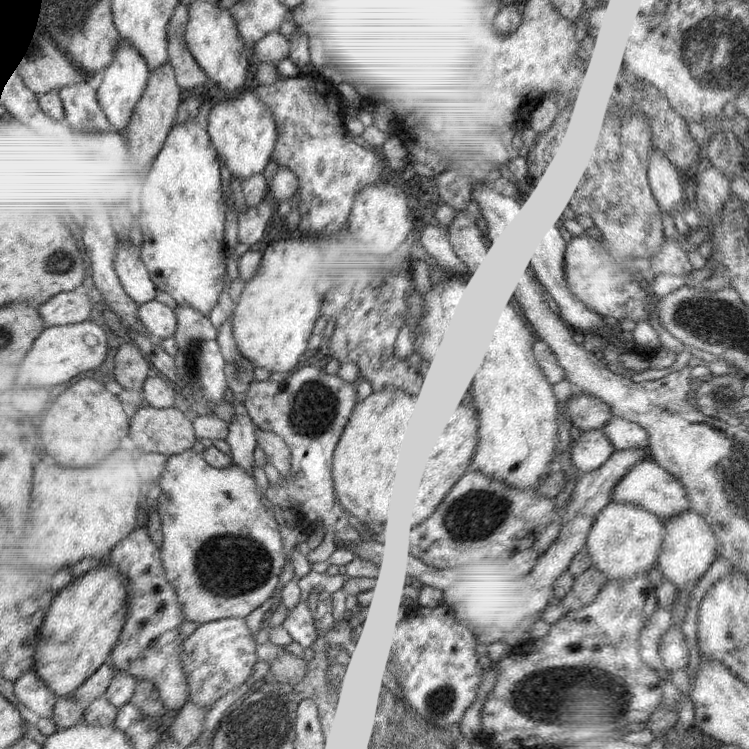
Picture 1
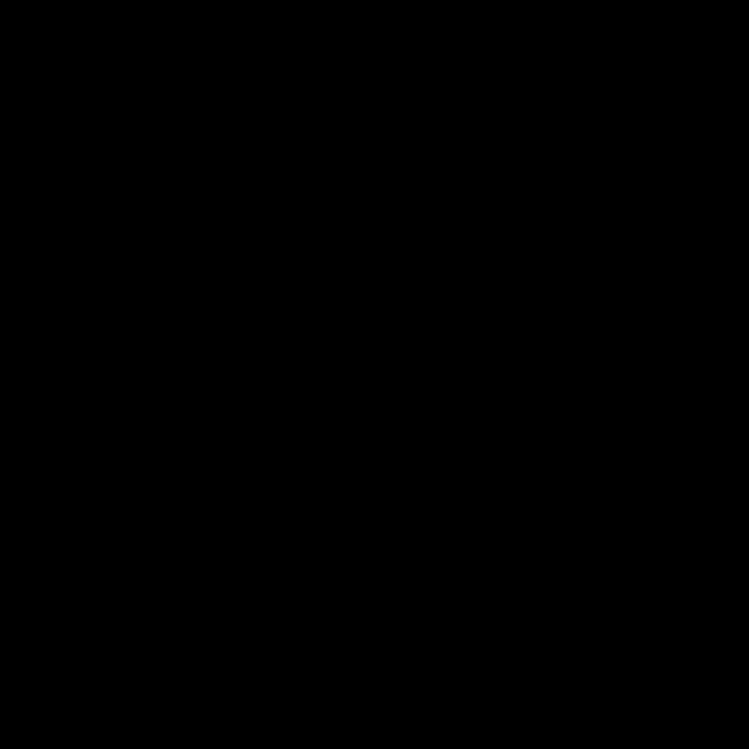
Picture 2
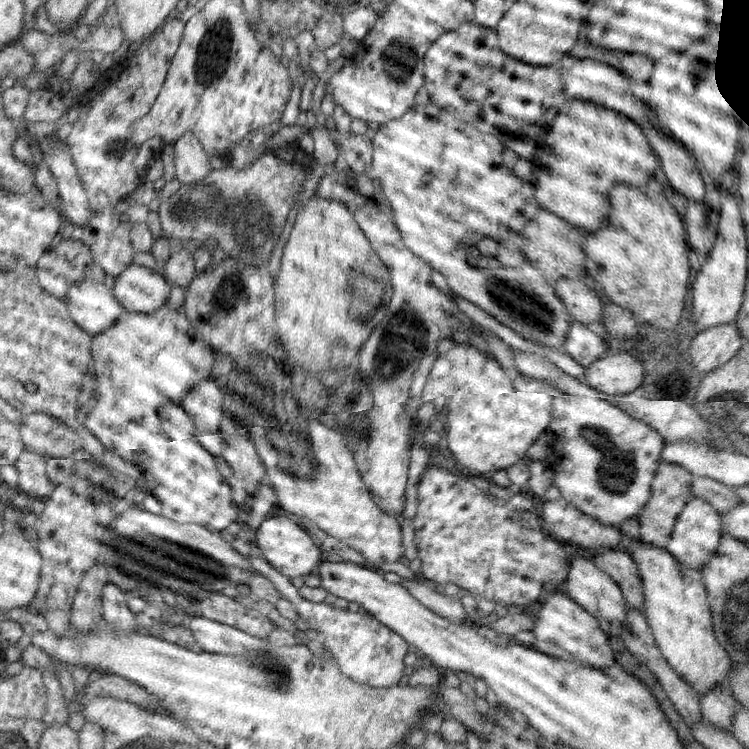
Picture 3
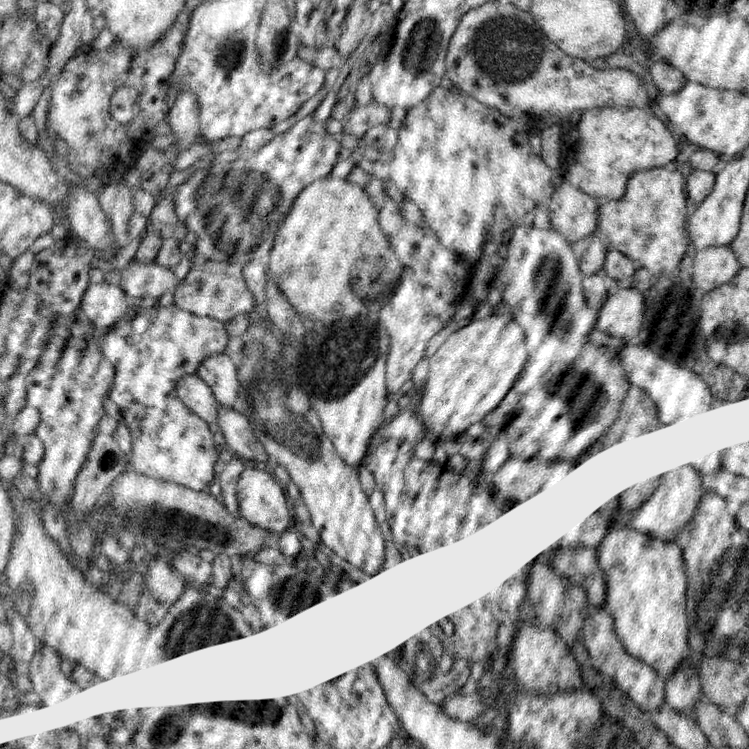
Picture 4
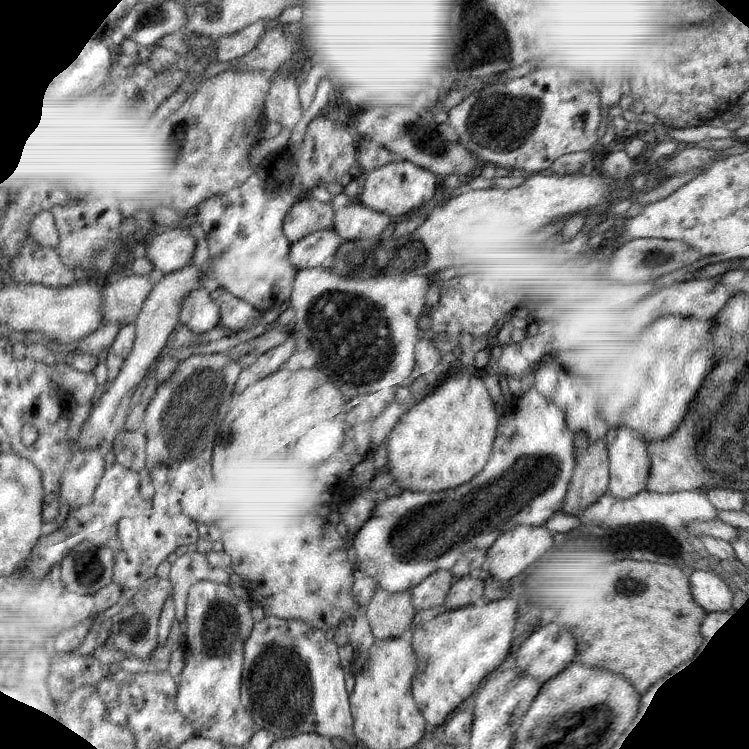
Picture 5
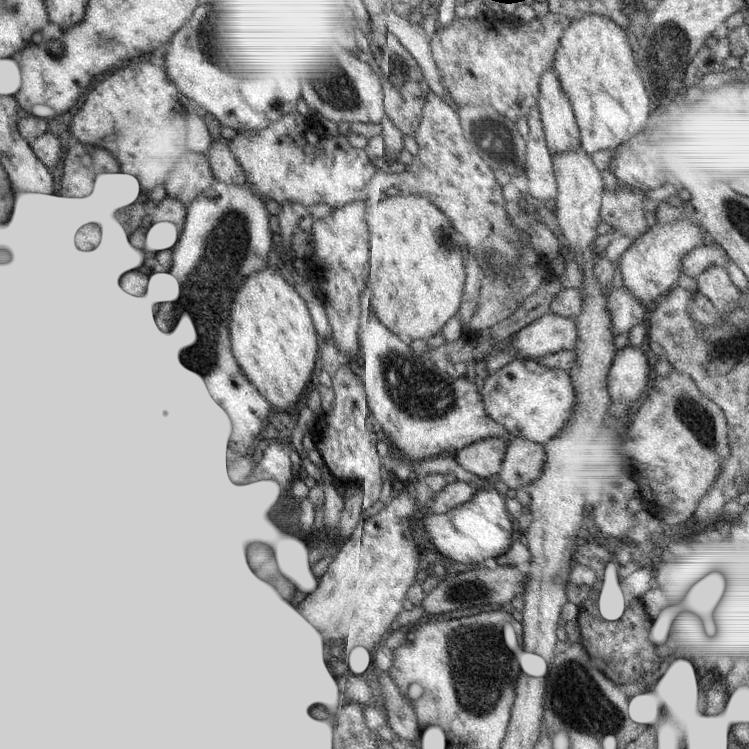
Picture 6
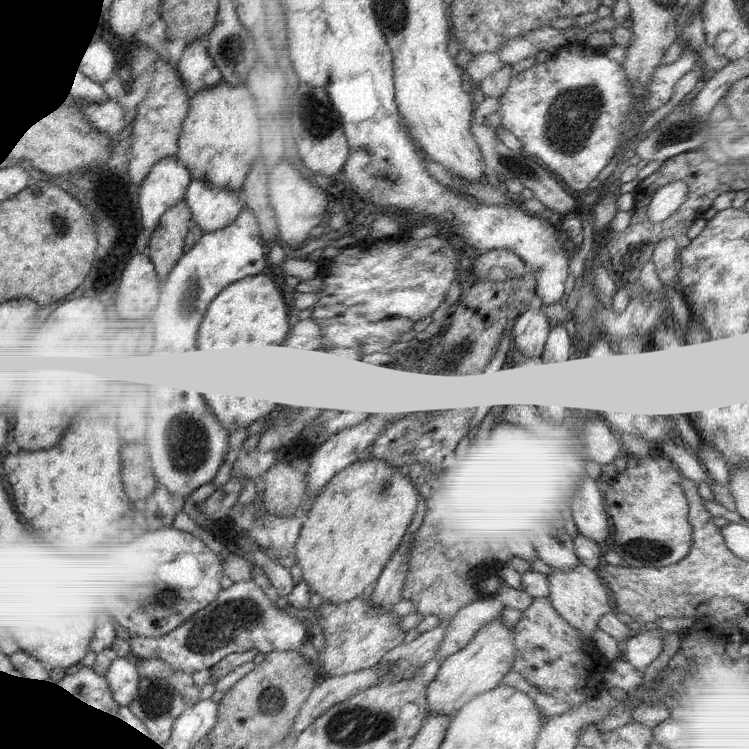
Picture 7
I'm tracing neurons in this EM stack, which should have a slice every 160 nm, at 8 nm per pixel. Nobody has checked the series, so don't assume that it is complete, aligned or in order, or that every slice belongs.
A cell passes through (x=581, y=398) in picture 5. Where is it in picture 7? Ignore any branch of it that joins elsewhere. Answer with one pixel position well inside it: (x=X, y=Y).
(x=211, y=209)

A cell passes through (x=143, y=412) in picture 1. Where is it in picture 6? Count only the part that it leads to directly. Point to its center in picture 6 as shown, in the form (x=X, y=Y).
(x=191, y=175)

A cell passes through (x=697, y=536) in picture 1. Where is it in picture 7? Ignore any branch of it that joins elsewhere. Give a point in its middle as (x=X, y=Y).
(x=588, y=511)

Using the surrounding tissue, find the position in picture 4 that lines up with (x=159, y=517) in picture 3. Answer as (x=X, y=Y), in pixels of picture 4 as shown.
(x=137, y=465)

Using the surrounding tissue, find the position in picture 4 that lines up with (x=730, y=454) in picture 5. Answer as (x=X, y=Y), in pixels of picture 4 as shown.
(x=733, y=572)

